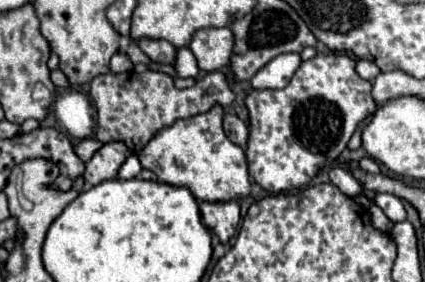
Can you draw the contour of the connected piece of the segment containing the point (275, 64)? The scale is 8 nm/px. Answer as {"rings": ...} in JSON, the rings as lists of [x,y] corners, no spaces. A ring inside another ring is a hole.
{"rings":[[[283,53],[275,59],[271,59],[253,79],[251,79],[251,85],[255,89],[283,89],[295,69],[301,65],[301,57],[299,53]]]}

